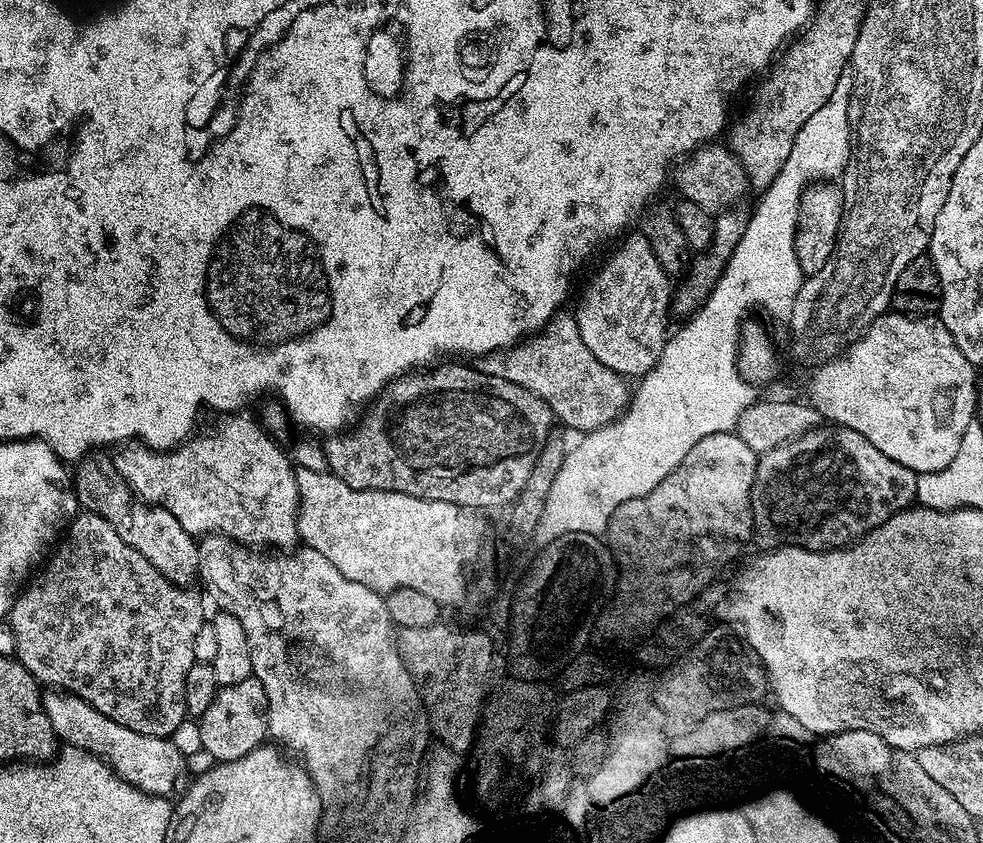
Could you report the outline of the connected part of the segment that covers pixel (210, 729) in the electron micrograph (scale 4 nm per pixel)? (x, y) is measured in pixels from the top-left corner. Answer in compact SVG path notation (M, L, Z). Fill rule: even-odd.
M249 675L246 679L233 684L223 685L217 691L216 697L210 702L210 706L198 718L200 724L200 744L213 757L213 761L237 760L242 754L249 753L250 750L257 748L265 741L266 736L266 713L268 711L268 695L258 682L256 677Z

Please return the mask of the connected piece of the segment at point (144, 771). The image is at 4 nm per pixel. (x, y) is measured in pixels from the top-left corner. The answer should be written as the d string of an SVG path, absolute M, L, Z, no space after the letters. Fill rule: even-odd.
M48 690L43 693L42 699L46 716L50 718L50 726L54 726L57 737L65 745L84 748L103 758L127 784L133 784L138 790L148 792L151 796L171 797L172 787L184 768L184 760L180 757L179 750L171 744L171 739L138 734L137 731L106 718L105 714L94 710L90 702L78 698L72 692Z

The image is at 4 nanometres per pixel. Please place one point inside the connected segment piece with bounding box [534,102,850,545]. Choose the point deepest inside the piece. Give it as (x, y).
(695, 389)

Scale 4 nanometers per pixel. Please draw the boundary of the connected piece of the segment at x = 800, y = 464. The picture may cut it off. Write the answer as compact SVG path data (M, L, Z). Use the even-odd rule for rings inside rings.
M817 426L759 453L752 518L757 529L777 528L804 536L803 543L815 552L847 548L894 513L913 507L917 475L882 454L858 430Z

